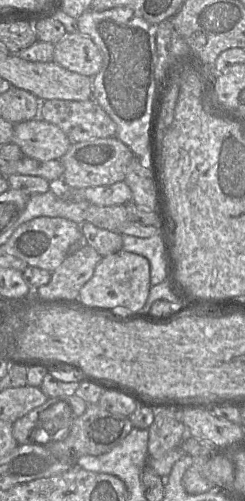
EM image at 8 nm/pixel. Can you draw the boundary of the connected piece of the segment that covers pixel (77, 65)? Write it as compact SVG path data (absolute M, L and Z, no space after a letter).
M80 32L66 33L64 38L55 44L54 61L63 68L88 77L94 77L103 66L103 55L91 38Z

